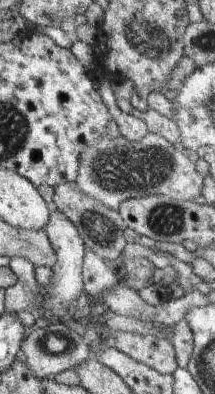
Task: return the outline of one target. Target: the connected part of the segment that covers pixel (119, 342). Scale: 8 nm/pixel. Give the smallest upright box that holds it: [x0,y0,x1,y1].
[105,330,178,374]

